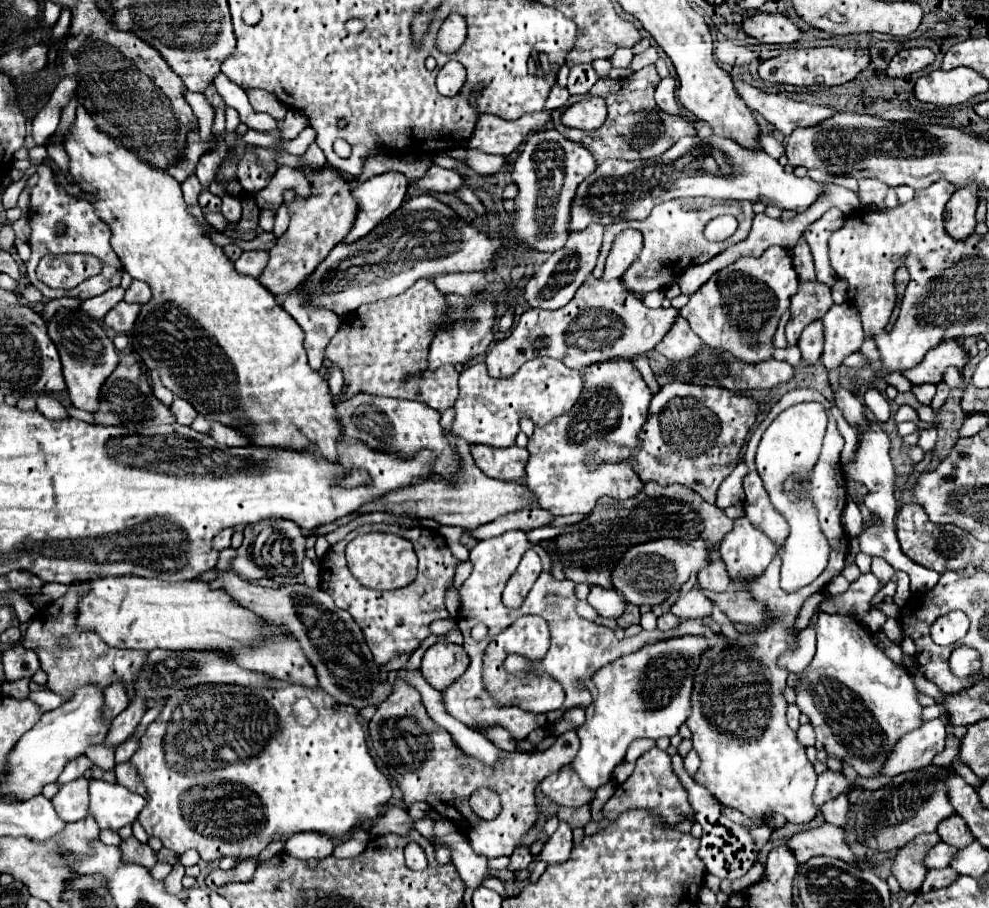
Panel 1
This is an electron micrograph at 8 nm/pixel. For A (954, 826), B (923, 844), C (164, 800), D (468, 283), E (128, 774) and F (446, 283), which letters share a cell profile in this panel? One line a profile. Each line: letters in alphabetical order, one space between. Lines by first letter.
A
B
C
D F
E

